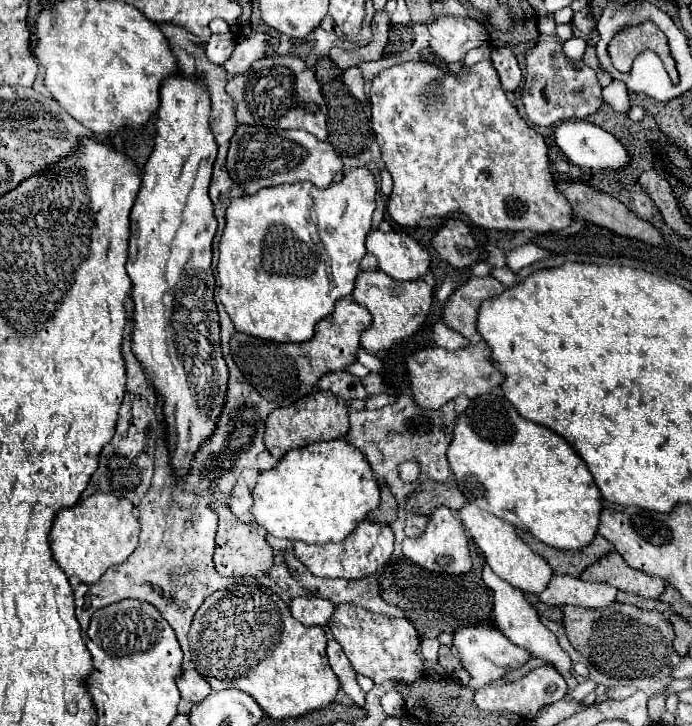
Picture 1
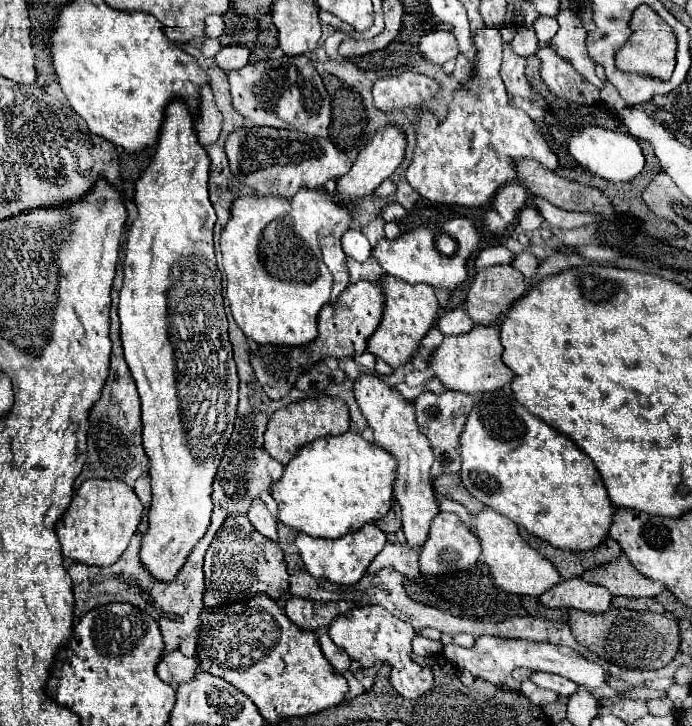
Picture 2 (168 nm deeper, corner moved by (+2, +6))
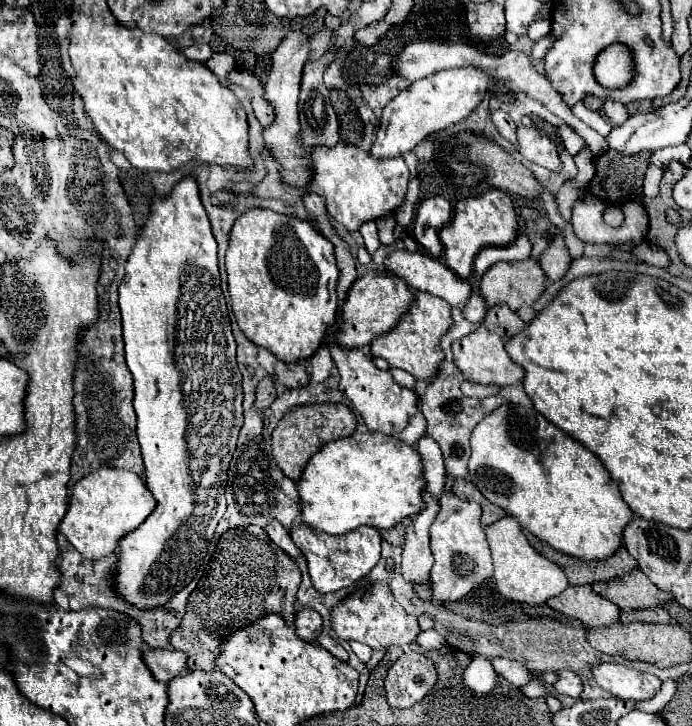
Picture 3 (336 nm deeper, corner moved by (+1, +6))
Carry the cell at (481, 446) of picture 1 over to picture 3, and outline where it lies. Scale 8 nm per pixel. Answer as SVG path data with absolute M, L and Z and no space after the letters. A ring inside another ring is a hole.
M504 404L474 428L470 444L472 456L468 468L472 482L492 504L518 518L522 528L532 532L536 538L564 554L584 560L606 560L622 546L622 530L632 520L632 510L624 502L618 484L596 454L570 438L558 426L550 424L540 412L534 408Z

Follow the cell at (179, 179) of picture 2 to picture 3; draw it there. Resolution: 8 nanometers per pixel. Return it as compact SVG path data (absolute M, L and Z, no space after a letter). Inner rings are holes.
M182 178L172 194L168 198L154 198L152 204L152 214L148 216L142 234L138 236L138 242L128 258L126 264L126 276L120 284L120 310L122 310L122 326L124 326L124 344L126 344L126 364L134 376L134 410L138 416L138 440L140 440L140 448L142 448L142 458L144 458L144 466L146 466L146 484L150 488L150 492L156 498L156 508L154 512L130 534L126 534L120 540L120 550L116 552L116 564L112 570L112 586L114 592L130 602L132 606L140 608L140 610L154 610L158 606L164 606L174 594L178 594L178 590L182 590L184 586L188 586L192 582L192 578L196 576L206 550L208 550L208 542L212 540L212 534L220 522L220 518L226 512L226 496L224 496L224 486L228 480L228 466L232 460L232 454L236 450L236 440L238 440L238 432L242 428L244 422L244 410L242 410L242 374L236 366L236 342L230 330L230 324L220 324L220 318L224 320L228 316L226 310L226 302L224 302L224 294L220 288L220 272L218 272L218 258L216 258L216 240L212 236L210 230L210 220L206 216L206 210L200 202L198 196L198 184L192 178Z

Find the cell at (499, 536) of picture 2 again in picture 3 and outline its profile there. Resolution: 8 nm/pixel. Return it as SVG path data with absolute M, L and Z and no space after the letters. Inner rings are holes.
M506 516L486 526L486 536L488 536L488 544L492 550L492 558L494 558L494 582L502 598L512 600L512 602L526 602L526 604L540 606L546 600L562 594L568 588L568 580L562 568L546 560L542 554L538 554L528 544L516 518Z

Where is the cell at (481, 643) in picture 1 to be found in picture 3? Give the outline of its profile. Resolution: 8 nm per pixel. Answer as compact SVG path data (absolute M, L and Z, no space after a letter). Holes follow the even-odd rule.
M598 664L592 668L594 680L612 696L620 700L644 700L652 698L658 690L662 680L654 674L640 672L636 668L624 666L624 664Z

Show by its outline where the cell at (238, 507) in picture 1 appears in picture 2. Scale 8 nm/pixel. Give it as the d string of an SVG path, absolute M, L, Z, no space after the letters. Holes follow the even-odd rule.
M263 500L251 502L251 506L247 510L247 518L259 530L259 534L263 534L265 538L277 540L277 518L267 510Z

